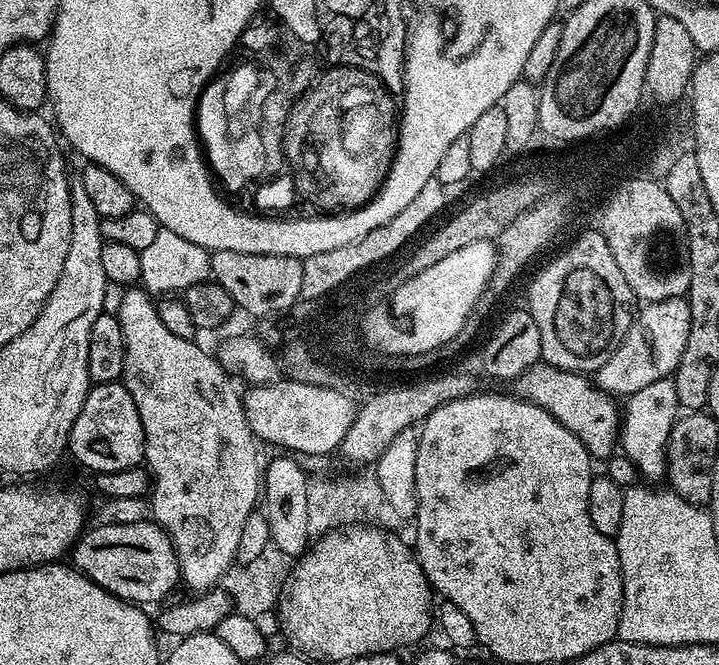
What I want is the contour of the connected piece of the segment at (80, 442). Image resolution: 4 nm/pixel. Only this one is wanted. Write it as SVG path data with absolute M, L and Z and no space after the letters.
M123 382L89 387L86 402L68 435L67 451L92 474L141 467L144 458L142 418Z

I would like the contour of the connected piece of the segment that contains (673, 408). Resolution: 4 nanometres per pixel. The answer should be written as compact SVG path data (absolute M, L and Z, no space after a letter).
M671 378L650 382L650 386L642 386L642 390L627 397L622 408L618 444L623 455L628 456L630 462L634 462L634 466L645 481L656 482L652 480L665 479L668 470L668 439L681 412L678 390L674 388Z

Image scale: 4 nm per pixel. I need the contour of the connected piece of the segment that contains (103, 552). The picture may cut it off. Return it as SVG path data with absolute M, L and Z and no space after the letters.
M148 518L142 522L130 522L129 524L111 524L110 526L97 524L89 527L72 545L71 556L71 567L77 568L86 578L90 578L95 584L102 586L102 590L127 600L130 604L149 606L148 604L156 604L159 600L167 601L169 599L167 596L175 590L176 584L178 588L181 583L180 563L176 557L172 539L160 529L159 524Z

